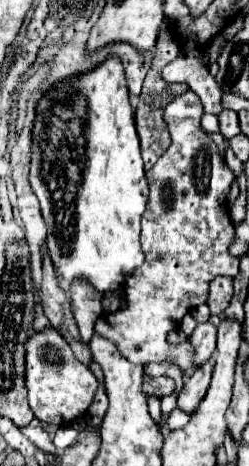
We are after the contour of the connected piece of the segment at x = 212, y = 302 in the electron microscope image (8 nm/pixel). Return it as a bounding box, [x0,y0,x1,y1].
[209,276,233,314]

